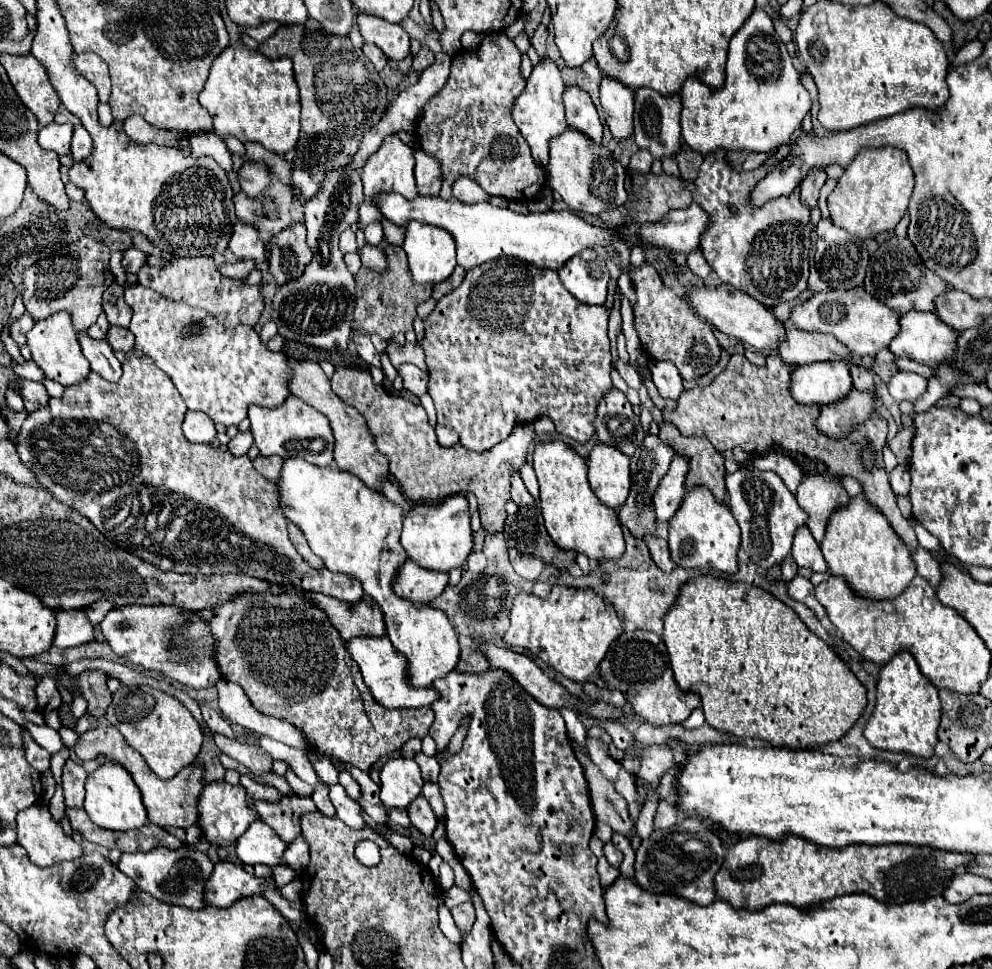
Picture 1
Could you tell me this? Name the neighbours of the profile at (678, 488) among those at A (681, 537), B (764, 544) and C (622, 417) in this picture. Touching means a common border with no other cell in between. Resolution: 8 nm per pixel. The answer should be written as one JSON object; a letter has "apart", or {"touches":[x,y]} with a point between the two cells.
{"A":{"touches":[679,505]},"B":"apart","C":"apart"}

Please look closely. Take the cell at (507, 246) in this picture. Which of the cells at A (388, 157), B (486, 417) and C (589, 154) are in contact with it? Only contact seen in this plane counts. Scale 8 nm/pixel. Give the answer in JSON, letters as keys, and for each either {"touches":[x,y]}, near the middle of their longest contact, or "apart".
{"A":{"touches":[396,192]},"B":{"touches":[498,258]},"C":{"touches":[571,210]}}

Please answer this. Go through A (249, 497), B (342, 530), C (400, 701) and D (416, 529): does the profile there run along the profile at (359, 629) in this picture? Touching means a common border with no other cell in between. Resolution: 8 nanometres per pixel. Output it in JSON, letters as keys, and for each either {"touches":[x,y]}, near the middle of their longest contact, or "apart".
{"A":{"touches":[335,597]},"B":{"touches":[382,615]},"C":{"touches":[365,636]},"D":"apart"}

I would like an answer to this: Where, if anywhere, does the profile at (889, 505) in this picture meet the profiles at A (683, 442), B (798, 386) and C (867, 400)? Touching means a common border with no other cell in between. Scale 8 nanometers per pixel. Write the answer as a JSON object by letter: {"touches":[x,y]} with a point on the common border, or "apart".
{"A":{"touches":[684,433]},"B":{"touches":[795,399]},"C":{"touches":[832,437]}}

